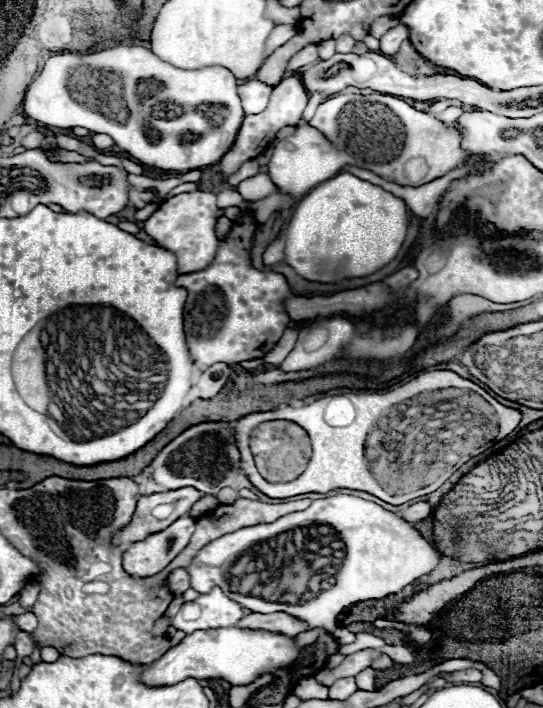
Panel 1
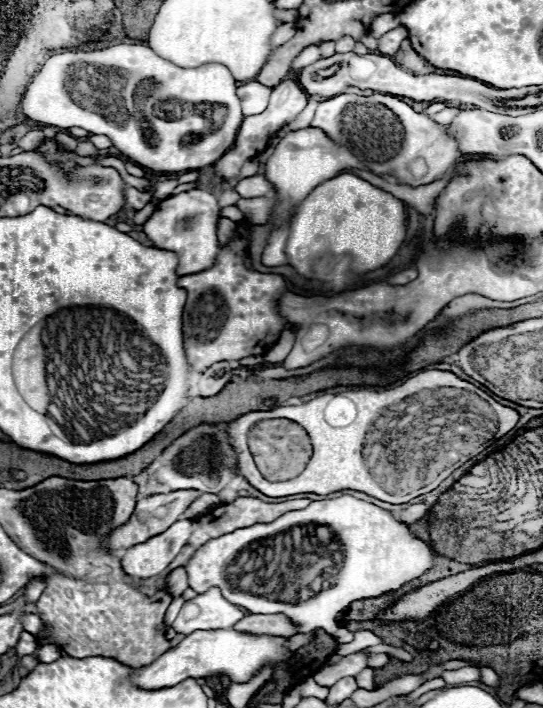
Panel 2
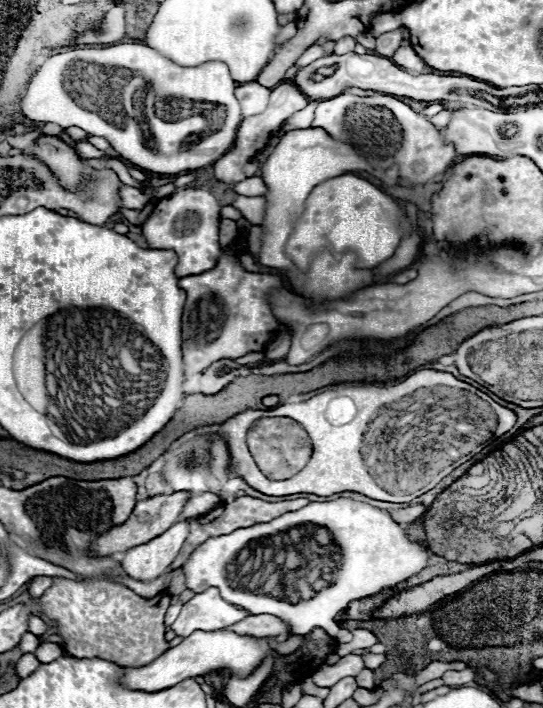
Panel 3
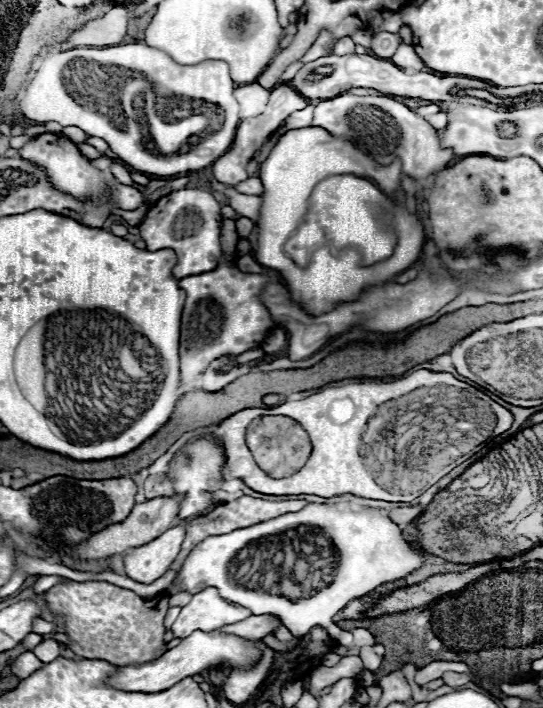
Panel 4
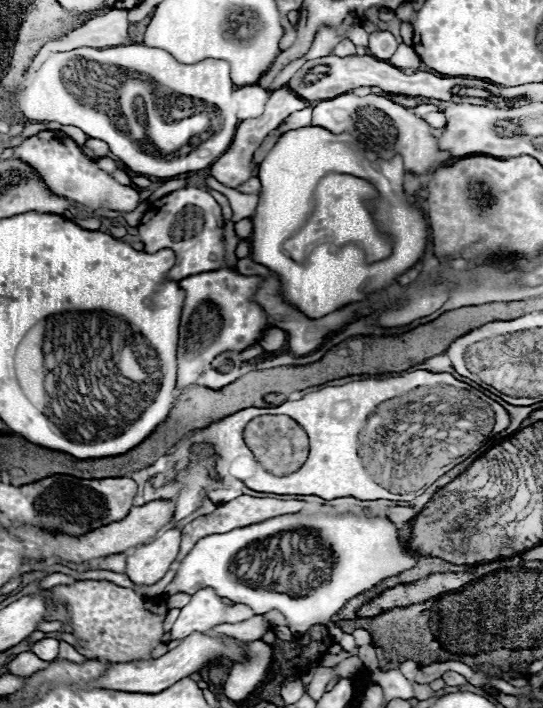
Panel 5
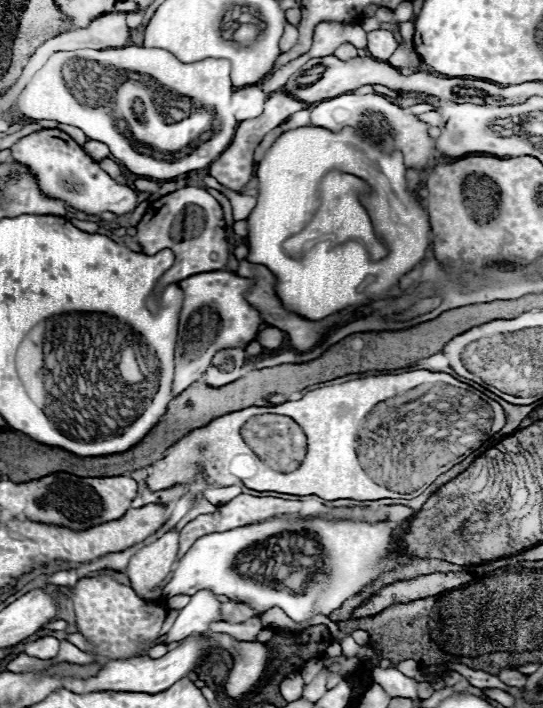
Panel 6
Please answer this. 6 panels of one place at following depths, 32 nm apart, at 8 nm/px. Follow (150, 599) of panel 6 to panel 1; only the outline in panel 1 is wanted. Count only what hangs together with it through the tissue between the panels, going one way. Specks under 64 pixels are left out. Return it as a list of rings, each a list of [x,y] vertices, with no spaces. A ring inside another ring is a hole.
[[[184,516],[170,524],[170,528],[148,536],[138,544],[130,544],[122,556],[124,570],[134,578],[148,578],[162,572],[188,544],[194,524],[196,518]]]

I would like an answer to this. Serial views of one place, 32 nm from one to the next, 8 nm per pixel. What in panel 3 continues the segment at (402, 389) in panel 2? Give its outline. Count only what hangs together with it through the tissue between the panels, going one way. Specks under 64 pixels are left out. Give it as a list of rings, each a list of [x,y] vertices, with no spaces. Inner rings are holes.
[[[418,370],[418,372],[410,374],[406,380],[400,380],[396,384],[348,384],[348,386],[338,388],[338,390],[324,390],[322,394],[316,394],[310,400],[304,400],[304,402],[282,404],[282,406],[276,406],[276,408],[266,408],[266,410],[244,410],[244,412],[232,416],[230,420],[222,422],[220,430],[218,430],[218,434],[226,440],[228,450],[230,450],[228,472],[230,472],[230,476],[244,478],[248,486],[252,486],[254,490],[258,490],[262,494],[268,494],[268,496],[288,496],[288,494],[332,496],[332,494],[338,494],[338,492],[358,492],[358,494],[364,494],[368,498],[388,502],[390,494],[382,492],[382,488],[378,488],[378,484],[374,484],[372,476],[368,474],[368,470],[362,462],[362,456],[360,456],[362,436],[364,436],[370,420],[374,420],[378,416],[378,408],[382,408],[382,404],[388,404],[390,400],[400,400],[402,396],[408,396],[418,388],[434,388],[434,386],[464,388],[464,390],[470,390],[470,392],[474,392],[480,398],[486,400],[498,416],[498,428],[494,430],[496,438],[502,436],[504,432],[508,432],[516,422],[516,414],[512,410],[496,404],[486,393],[454,378],[450,372]],[[258,416],[290,416],[292,420],[298,420],[298,424],[302,424],[306,428],[306,432],[312,440],[313,449],[306,468],[302,468],[302,472],[298,472],[298,476],[292,476],[288,480],[268,480],[266,476],[262,476],[262,472],[256,465],[246,444],[250,424],[254,420],[258,420]]]

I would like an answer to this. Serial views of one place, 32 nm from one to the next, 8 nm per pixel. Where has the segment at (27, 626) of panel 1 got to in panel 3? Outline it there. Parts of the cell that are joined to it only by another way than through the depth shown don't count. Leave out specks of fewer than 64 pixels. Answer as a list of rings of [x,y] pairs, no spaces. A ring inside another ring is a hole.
[[[32,616],[32,618],[30,618],[30,632],[32,632],[32,634],[42,636],[42,634],[46,634],[46,632],[50,632],[50,630],[52,630],[52,626],[46,624],[42,618],[38,618],[38,616]]]

